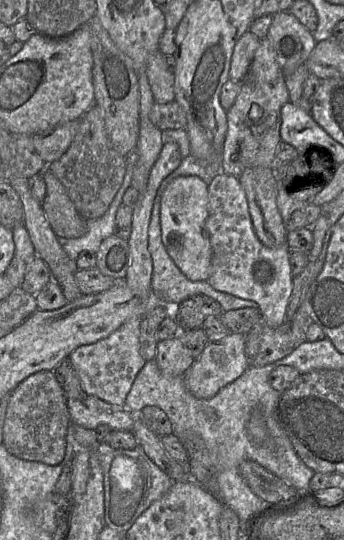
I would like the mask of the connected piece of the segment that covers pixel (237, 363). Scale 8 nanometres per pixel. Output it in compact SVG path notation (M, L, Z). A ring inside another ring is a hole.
M230 333L218 340L209 340L201 355L195 358L194 363L184 375L187 389L198 399L209 399L215 396L220 389L238 379L248 368L245 354L246 335Z

